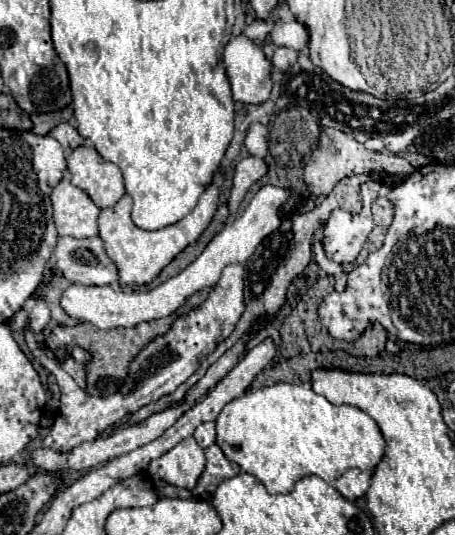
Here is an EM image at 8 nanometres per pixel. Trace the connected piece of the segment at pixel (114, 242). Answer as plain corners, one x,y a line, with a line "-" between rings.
210,183
206,187
206,191
202,193
198,205
190,211
190,215
186,215
184,219
180,219
174,225
156,229
156,231
144,231
132,223
132,219
130,219
132,199
128,195
124,195
114,207
104,209
98,217
100,237
104,241
104,249
106,249
108,257
118,265
120,283
126,283
126,285
150,283
184,247
194,243
204,233
204,229
208,227
208,223
216,211
216,205
218,205
218,187
214,183

